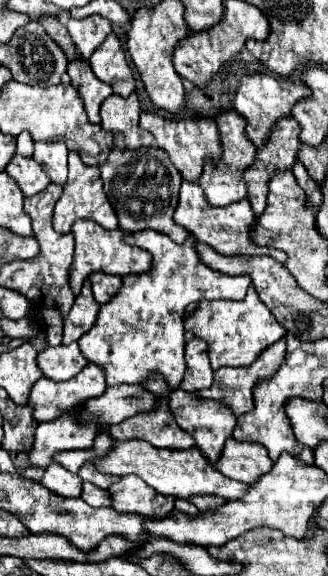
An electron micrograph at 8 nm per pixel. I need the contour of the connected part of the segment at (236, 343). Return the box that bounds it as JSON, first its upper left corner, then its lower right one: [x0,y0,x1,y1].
[184,286,286,370]

